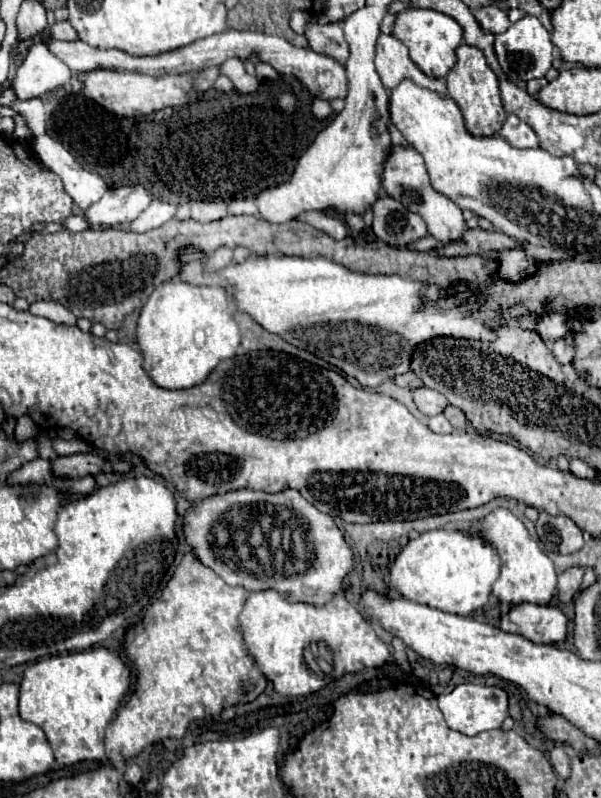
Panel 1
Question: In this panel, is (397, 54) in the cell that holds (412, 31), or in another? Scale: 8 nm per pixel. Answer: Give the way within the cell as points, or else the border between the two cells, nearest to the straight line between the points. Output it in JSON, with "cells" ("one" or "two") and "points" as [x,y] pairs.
{"cells":"two","points":[[391,34],[408,48],[410,59],[412,59],[422,73],[431,78],[445,78]]}

